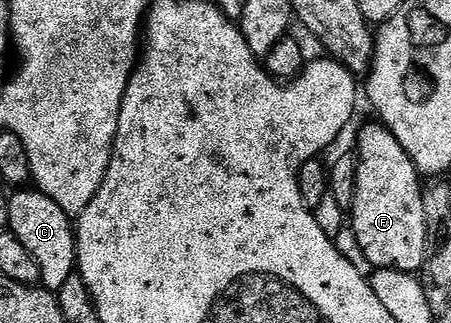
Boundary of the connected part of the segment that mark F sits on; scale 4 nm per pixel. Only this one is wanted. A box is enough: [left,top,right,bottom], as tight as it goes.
[348,122,426,274]

